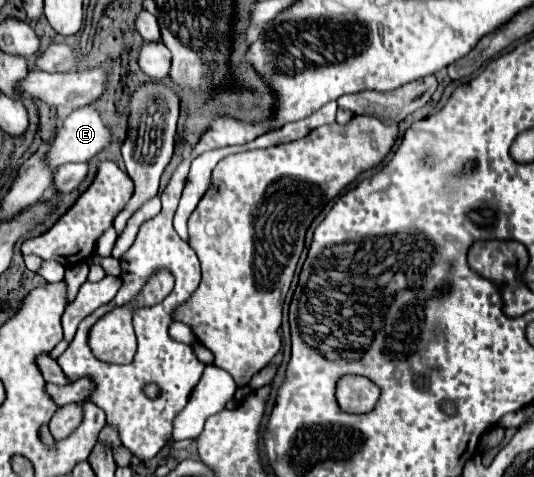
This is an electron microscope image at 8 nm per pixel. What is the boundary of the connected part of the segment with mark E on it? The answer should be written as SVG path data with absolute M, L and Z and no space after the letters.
M84 106L74 110L58 128L56 138L48 152L52 166L68 162L88 162L92 156L112 144L108 124L96 106Z

